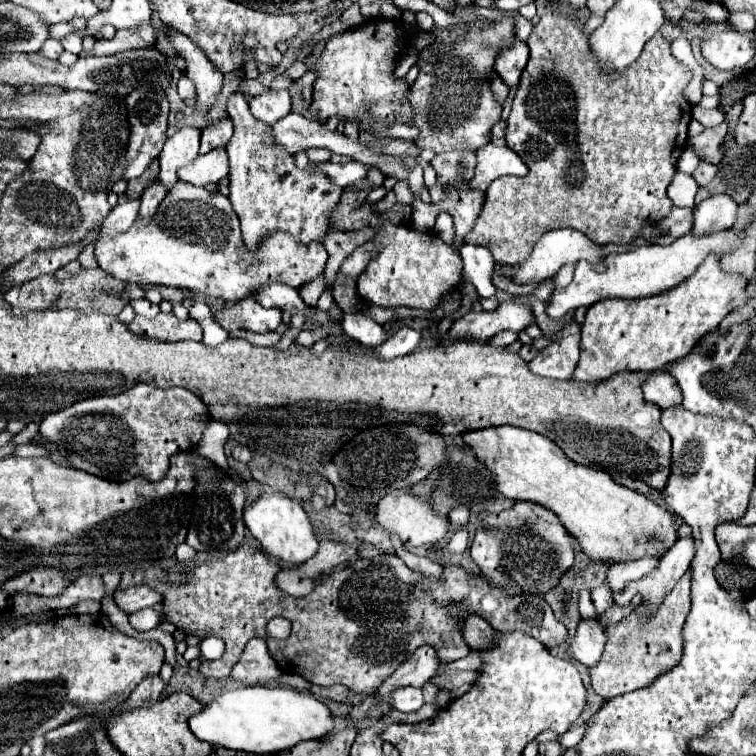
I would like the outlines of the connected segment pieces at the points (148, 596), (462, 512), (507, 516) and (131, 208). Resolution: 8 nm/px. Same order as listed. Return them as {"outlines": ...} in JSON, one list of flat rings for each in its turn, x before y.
{"outlines":[[[131,586,127,590,117,590,115,592,115,602,123,612,131,614,131,612,161,604,163,596,149,586]],[[465,506,453,508,449,512,449,520,451,520,451,524,459,524,459,526,467,524,467,520,469,520,469,508,465,508]],[[515,502,511,508,497,514,485,516,475,532,471,544,471,558,481,568,481,574,491,580,495,586,505,588,511,594,543,594,557,586,559,578,573,564,573,536,565,530,555,512,549,512,545,506,535,502]],[[123,198,123,204,119,204,109,212,109,216,103,220,101,236,113,236,119,232,125,232,139,216,139,198]]]}

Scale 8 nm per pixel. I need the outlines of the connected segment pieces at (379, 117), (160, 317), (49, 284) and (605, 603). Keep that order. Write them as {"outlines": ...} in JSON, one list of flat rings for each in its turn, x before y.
{"outlines":[[[371,18,367,24,341,32,329,38,321,60,317,62,317,80,313,84,313,104,311,110,317,114,319,120,327,120,335,114,343,116,345,120,357,118,361,128,379,132,391,122,405,124,411,118,409,106,409,86,405,80,395,80,393,72,389,70,393,60,401,54,405,40,403,24]],[[159,312,155,318,143,318,135,316,133,322,129,324,129,330,133,334,153,338,153,340,163,340,163,342,179,342,179,340,201,340,203,330,195,320,179,320,173,312,165,314]],[[43,274,39,278,33,278,17,288,11,288,3,294,3,298,21,310,49,310,57,302,59,292,59,280,55,274]],[[607,582,599,584,593,592,591,592,591,600,595,604,595,610,597,614,603,614,611,604,613,604,613,598,611,598,611,590,607,590]]]}

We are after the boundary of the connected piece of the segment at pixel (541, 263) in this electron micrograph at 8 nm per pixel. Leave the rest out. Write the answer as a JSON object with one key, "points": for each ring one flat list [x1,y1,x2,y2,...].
{"points":[[569,228,553,230,553,232,547,232,545,236,541,236,541,240,537,240,537,244,533,244,533,252,527,256,527,260,521,262,517,266,517,270,513,274,509,274,507,278,515,284,535,284,543,278,555,276,563,264,569,264,569,262,577,264,579,260,587,260,587,262,599,266,601,258,603,258,603,248,593,242,589,244,589,240,581,232,569,230]]}

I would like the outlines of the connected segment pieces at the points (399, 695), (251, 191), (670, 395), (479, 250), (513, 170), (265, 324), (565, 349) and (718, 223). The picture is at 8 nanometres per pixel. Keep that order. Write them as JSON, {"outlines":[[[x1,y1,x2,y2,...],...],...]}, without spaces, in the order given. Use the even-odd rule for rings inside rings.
{"outlines":[[[401,688,393,692,393,706,399,712,417,712,425,704,421,688]],[[241,92,231,94,227,114,235,126,235,134,225,146,231,166,229,200,241,220,243,242,249,252,257,254,261,240,273,232,287,232,305,246,311,242,321,242,331,230,331,212,341,200,343,188,325,178,325,174,317,172,311,164,297,168,293,154,273,144,269,124,257,120,249,112,247,100]],[[667,370,653,372,643,384,643,394,645,394,645,400,661,408,671,408,681,404,681,390,677,388,677,382]],[[463,244,461,248,461,258,467,276,475,284,479,296,495,296,497,288,493,286,491,274,494,271,495,262,491,252,485,246,473,246,473,244]],[[487,144,477,150,477,168,469,186,473,190,487,190,489,184,501,176,527,176,527,172,525,162,509,146]],[[245,298,231,306,213,306,215,322,231,330,251,330,251,332,271,332,281,324,281,310,263,308,257,300]],[[575,320,567,324,563,328,563,338,559,342,549,344,545,350,541,350,529,362,529,368,543,378,569,380,579,362,579,340,581,340,579,330,581,328,575,324]],[[727,194,709,196,699,206,693,208,693,236,703,236,709,232,729,230,735,224,737,204]]]}

